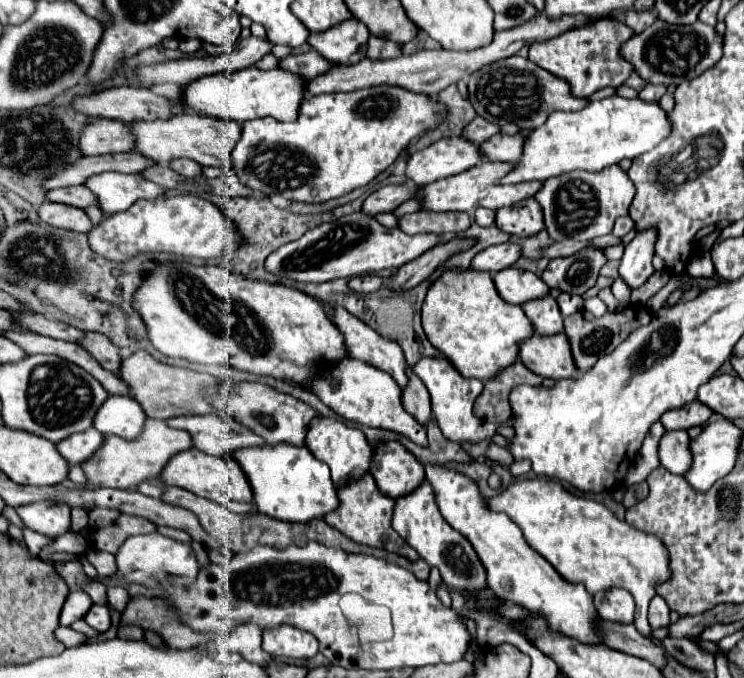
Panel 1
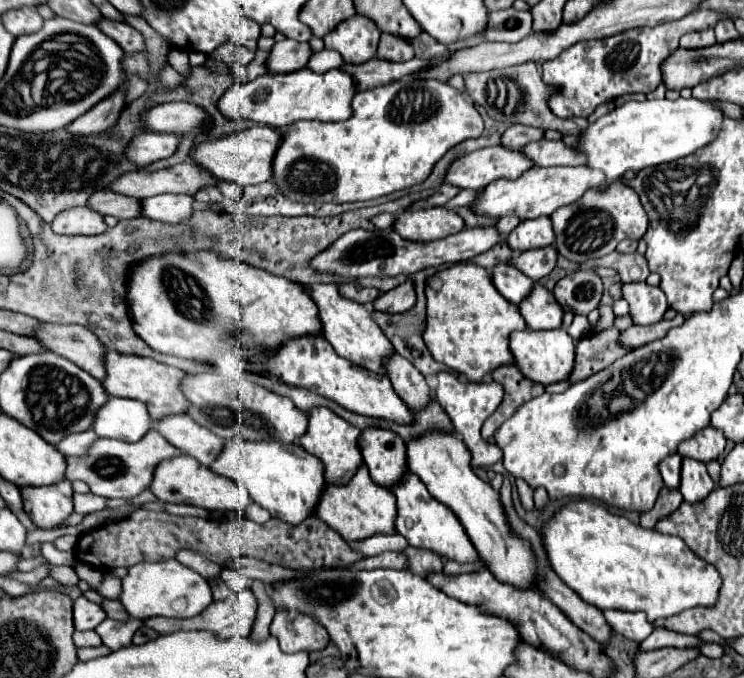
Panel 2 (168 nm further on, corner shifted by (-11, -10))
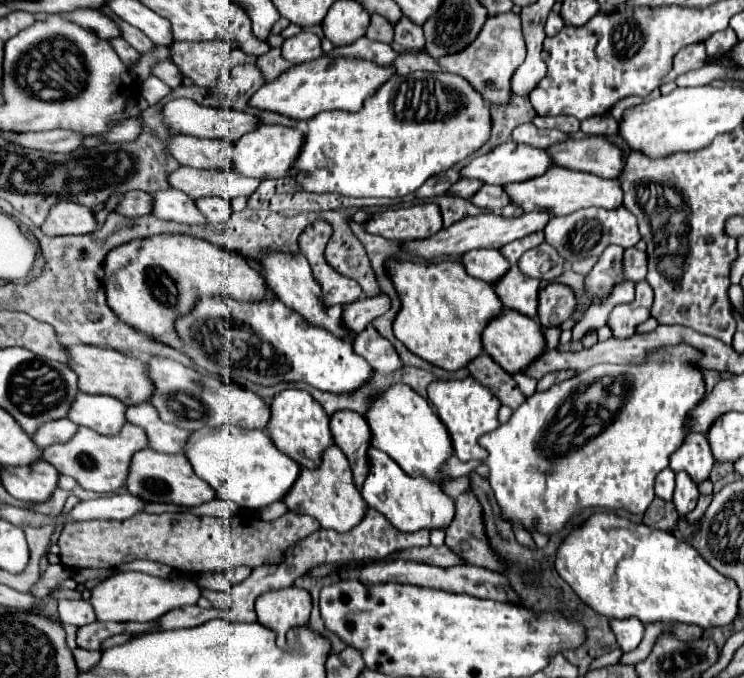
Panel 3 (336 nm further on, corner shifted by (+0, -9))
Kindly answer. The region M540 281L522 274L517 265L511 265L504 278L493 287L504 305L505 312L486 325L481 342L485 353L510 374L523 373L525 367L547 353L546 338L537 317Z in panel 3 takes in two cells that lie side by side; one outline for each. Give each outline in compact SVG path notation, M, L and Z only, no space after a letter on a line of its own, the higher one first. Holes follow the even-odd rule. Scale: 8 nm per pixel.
M511 265L508 273L493 287L505 309L515 310L524 317L538 319L538 294L540 281L522 274L517 265Z
M505 309L503 314L490 321L481 335L481 342L485 353L510 374L523 373L525 367L547 353L546 338L539 320L524 317L515 310Z

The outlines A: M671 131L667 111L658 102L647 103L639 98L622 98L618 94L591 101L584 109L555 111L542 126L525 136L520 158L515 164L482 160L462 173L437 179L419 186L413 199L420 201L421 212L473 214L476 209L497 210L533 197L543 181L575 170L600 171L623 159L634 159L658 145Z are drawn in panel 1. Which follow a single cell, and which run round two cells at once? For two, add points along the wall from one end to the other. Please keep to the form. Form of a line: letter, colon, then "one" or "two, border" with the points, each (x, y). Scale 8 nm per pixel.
A: two, border (514, 164), (498, 180), (500, 182), (512, 183), (531, 180), (541, 182)

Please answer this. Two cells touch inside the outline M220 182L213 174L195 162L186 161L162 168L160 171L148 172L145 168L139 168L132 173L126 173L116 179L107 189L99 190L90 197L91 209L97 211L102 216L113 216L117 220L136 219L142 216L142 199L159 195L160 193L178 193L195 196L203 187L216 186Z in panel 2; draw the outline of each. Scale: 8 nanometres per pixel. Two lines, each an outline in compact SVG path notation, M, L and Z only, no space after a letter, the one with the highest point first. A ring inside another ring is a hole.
M186 161L154 172L139 168L122 175L107 189L142 200L160 193L195 196L203 187L216 186L218 182L220 180L203 167Z
M108 189L99 190L90 197L90 207L102 216L113 216L117 220L142 216L142 200Z

